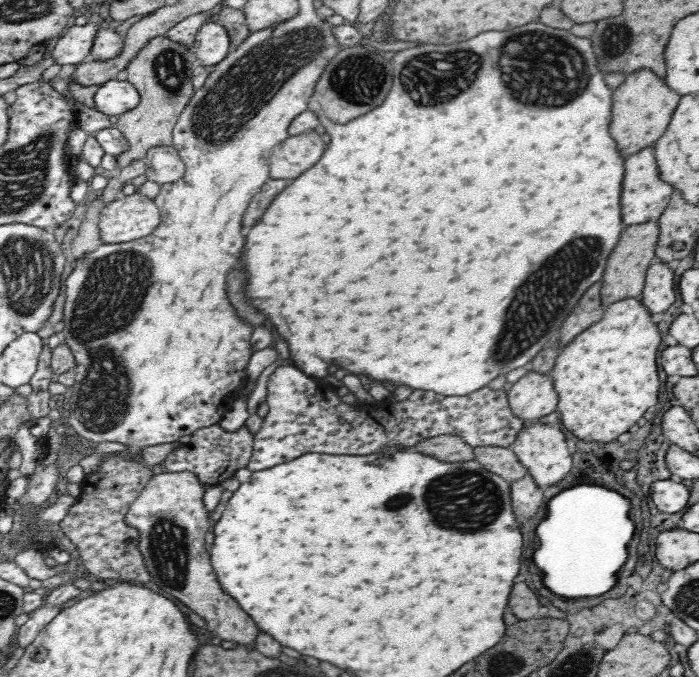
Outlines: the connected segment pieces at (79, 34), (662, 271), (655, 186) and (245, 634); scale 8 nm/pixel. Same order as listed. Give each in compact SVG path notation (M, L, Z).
M86 24L85 26L72 26L67 28L55 41L51 50L51 58L54 63L64 64L81 63L88 56L96 36L97 26Z
M655 260L646 272L640 296L642 304L648 309L648 313L658 314L666 312L674 304L674 296L674 273L666 263Z
M644 148L644 152L638 152L630 156L624 164L624 182L622 182L622 224L625 227L644 224L657 220L670 202L673 188L664 183L658 175L656 157L653 148Z
M163 471L153 476L146 483L143 492L136 500L132 501L128 512L124 514L124 521L130 527L136 529L138 534L138 551L146 563L151 582L158 586L162 594L173 596L182 604L186 605L192 612L195 612L205 622L205 630L211 637L219 637L220 640L233 642L236 647L244 649L255 648L256 634L258 628L252 622L252 618L246 612L240 612L240 606L220 588L220 582L216 580L216 574L210 564L210 554L206 550L206 542L209 543L209 531L212 527L210 522L210 512L204 507L205 486L196 475L188 471L171 473Z

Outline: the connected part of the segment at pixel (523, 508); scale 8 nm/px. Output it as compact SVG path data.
M527 473L524 478L510 484L511 504L518 520L530 520L536 516L542 504L542 489L536 487L532 475Z

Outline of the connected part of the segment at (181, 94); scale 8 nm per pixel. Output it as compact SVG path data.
M166 36L153 38L130 61L125 68L128 72L127 81L138 91L140 102L136 108L120 114L115 124L124 138L128 139L128 148L115 157L118 171L135 161L144 161L148 149L172 144L173 128L196 92L192 82L196 63L193 49L188 49Z

